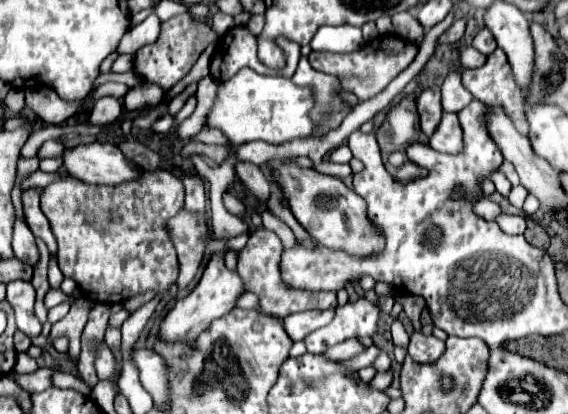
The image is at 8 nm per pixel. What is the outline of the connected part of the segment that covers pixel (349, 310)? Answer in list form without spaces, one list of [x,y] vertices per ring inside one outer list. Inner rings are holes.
[[[366,298],[336,308],[336,316],[330,324],[306,336],[304,342],[308,346],[308,352],[320,354],[324,352],[324,346],[334,346],[356,336],[374,336],[378,330],[378,316],[380,310]]]

